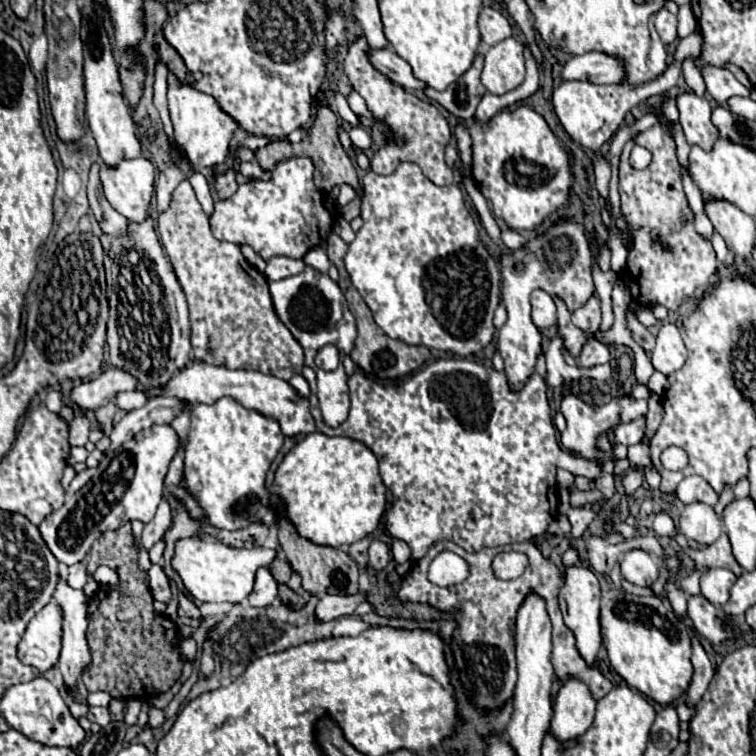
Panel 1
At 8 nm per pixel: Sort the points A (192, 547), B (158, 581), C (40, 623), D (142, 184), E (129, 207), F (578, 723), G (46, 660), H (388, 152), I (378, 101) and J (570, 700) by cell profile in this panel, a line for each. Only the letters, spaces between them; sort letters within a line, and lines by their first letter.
A
B
C G
D E
F J
H I

